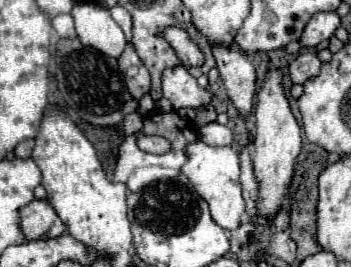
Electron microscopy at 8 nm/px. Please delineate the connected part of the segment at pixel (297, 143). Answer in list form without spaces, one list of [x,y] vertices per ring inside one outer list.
[[[269,70],[269,76],[265,78],[261,90],[257,92],[257,104],[255,104],[255,118],[257,118],[257,128],[255,128],[255,138],[253,138],[253,174],[259,182],[259,214],[261,216],[271,216],[281,208],[281,202],[285,198],[287,186],[291,184],[293,178],[293,168],[295,160],[301,152],[301,128],[291,112],[289,100],[283,90],[283,72]]]

